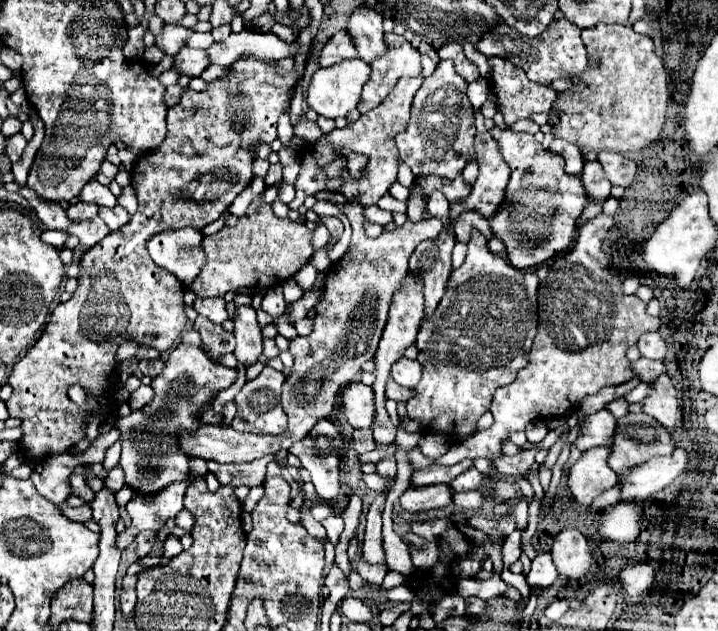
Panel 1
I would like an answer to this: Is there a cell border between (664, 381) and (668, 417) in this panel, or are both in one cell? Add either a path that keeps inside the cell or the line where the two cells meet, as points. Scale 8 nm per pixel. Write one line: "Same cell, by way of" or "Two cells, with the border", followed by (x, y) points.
Same cell, by way of (664, 399)

